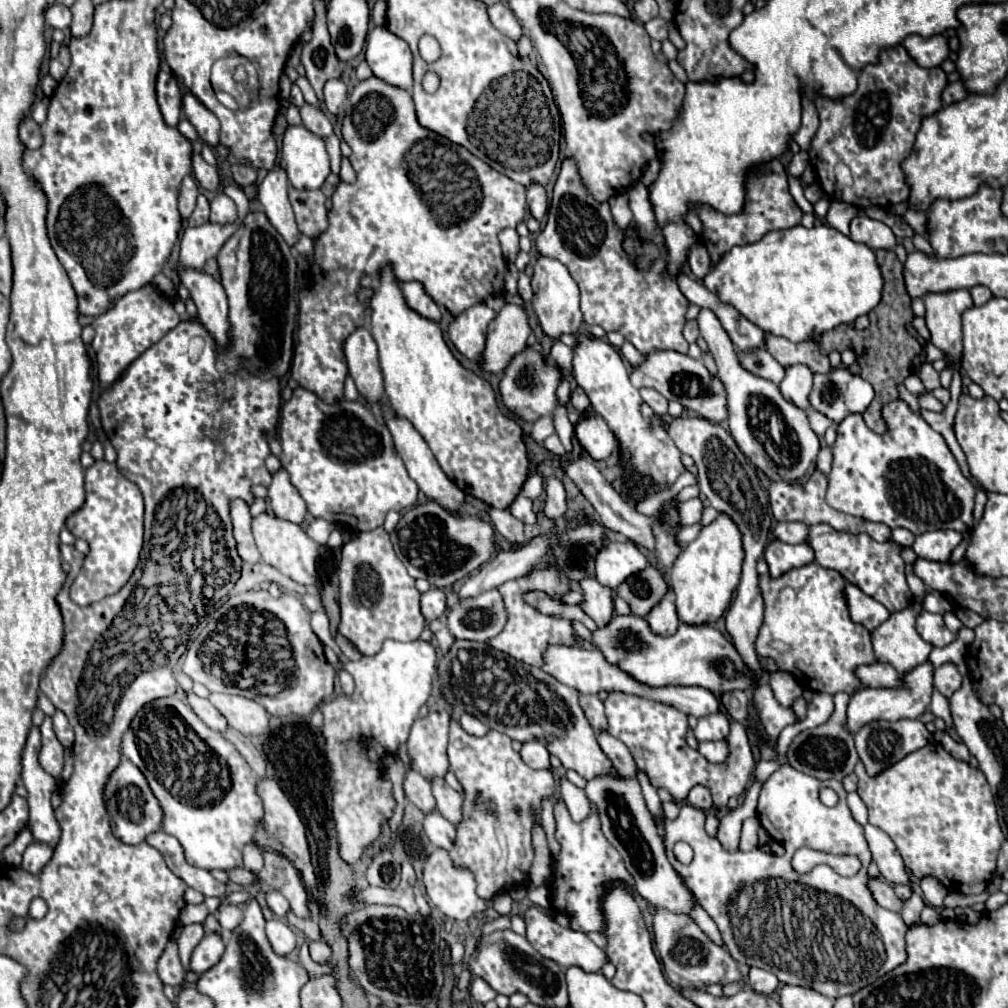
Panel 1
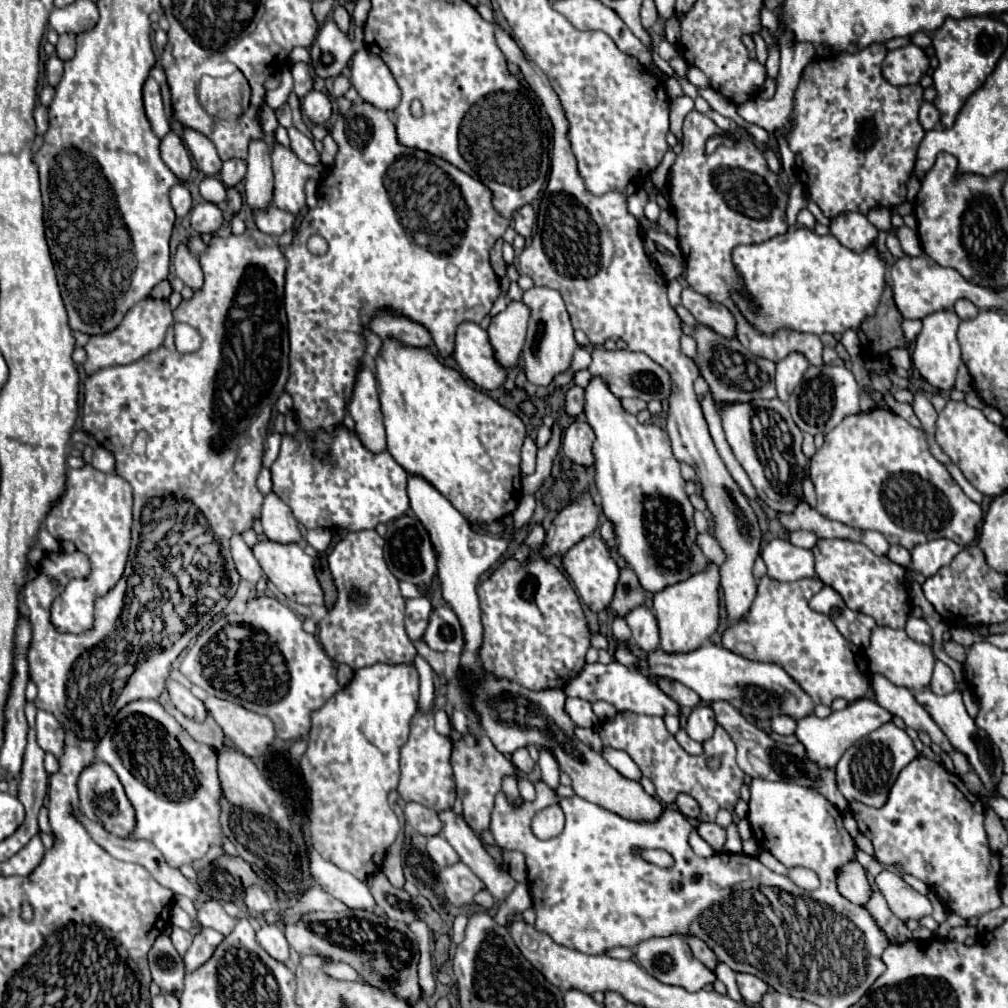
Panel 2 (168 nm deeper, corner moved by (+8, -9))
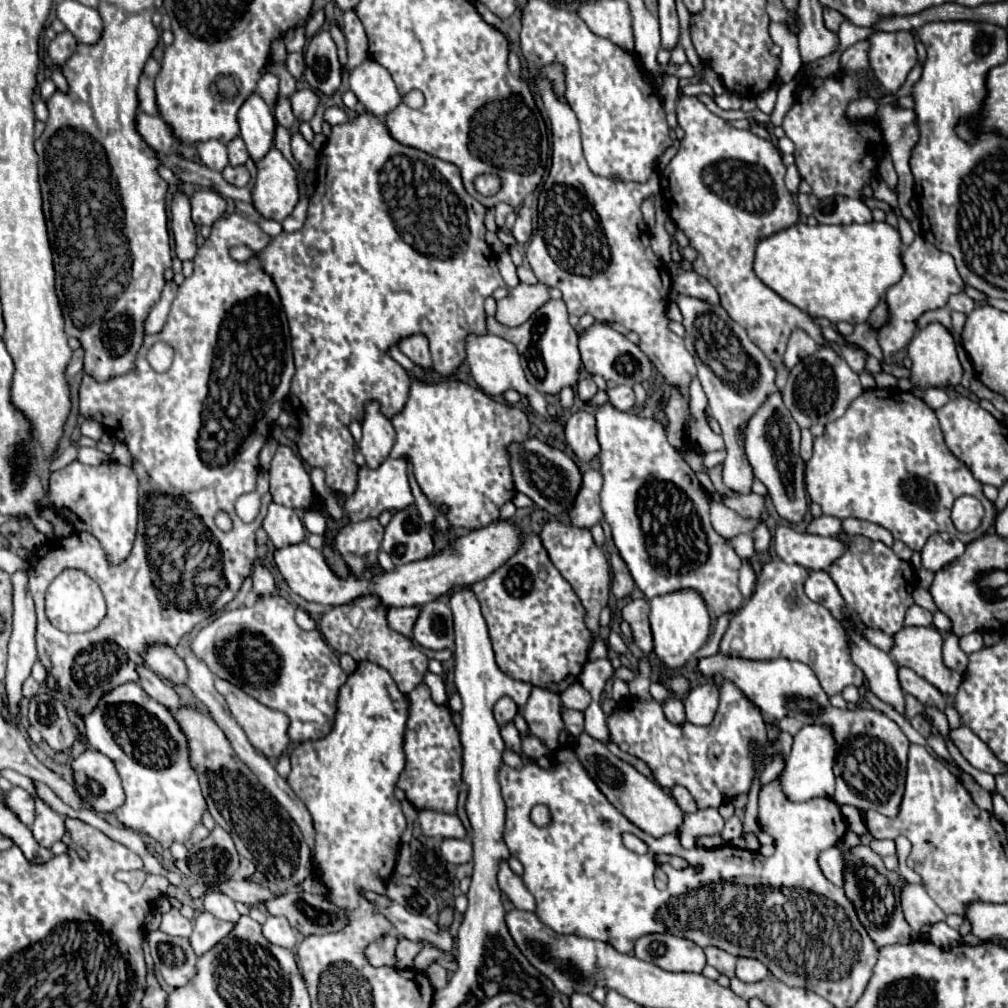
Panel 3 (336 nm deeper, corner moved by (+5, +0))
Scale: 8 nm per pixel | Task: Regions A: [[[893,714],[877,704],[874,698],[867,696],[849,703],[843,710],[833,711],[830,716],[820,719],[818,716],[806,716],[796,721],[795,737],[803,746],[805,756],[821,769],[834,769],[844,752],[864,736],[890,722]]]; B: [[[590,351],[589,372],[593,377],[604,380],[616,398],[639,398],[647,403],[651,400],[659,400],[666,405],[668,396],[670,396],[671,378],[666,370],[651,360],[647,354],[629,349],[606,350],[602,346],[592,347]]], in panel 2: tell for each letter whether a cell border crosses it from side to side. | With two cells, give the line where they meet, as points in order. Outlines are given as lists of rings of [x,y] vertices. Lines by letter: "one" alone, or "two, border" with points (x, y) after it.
A: one
B: one

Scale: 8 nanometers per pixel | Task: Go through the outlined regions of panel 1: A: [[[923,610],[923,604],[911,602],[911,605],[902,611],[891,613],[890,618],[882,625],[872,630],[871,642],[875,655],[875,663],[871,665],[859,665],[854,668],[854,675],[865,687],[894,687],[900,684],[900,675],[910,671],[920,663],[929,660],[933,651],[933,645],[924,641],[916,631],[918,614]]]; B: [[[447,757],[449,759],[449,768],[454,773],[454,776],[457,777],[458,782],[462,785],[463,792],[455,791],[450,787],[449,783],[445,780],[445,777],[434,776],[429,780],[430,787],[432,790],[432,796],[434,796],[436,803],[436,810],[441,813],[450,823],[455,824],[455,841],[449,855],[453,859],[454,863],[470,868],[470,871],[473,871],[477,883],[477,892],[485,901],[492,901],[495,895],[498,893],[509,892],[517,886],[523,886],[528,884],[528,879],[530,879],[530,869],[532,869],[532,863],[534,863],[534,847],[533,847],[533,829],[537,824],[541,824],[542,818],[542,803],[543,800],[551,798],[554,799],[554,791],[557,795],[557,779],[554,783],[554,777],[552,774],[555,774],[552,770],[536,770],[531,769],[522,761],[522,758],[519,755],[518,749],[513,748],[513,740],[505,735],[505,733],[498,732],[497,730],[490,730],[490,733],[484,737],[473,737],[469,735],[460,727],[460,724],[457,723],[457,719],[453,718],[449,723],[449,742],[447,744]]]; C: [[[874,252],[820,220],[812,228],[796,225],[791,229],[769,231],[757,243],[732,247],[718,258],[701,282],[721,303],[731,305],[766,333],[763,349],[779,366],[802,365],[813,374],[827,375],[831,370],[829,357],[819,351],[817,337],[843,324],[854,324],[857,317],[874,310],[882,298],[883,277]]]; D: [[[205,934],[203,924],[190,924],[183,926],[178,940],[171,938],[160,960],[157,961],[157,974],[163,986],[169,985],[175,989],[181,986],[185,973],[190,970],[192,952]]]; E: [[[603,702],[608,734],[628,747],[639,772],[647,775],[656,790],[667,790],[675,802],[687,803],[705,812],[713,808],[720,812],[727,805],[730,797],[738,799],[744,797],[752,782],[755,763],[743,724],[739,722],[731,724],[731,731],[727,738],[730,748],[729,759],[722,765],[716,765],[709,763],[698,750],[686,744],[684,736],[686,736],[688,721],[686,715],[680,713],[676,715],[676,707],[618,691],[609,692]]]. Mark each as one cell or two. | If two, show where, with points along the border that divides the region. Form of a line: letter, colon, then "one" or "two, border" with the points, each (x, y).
A: two, border (875, 662), (887, 662), (899, 675)
B: two, border (462, 793), (461, 817), (455, 824)
C: two, border (766, 334), (784, 336), (793, 342), (816, 338)
D: two, border (177, 940), (177, 953), (181, 967), (185, 972)
E: two, border (685, 802), (687, 793), (696, 784), (702, 784), (709, 791), (715, 807)

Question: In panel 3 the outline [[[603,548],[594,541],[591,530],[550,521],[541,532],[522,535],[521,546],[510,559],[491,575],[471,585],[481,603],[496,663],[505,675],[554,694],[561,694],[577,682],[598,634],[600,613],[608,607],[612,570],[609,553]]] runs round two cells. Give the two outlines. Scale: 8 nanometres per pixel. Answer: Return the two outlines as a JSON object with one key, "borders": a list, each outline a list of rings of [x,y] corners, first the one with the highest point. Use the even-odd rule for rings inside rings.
{"borders":[[[[555,520],[545,524],[539,532],[539,536],[554,567],[569,582],[581,599],[581,604],[586,611],[585,624],[592,631],[592,635],[597,636],[600,613],[604,607],[608,607],[607,600],[612,580],[608,551],[605,553],[603,551],[605,547],[594,541],[591,530],[573,525],[563,525]]],[[[539,533],[522,535],[516,553],[471,589],[481,603],[496,663],[505,675],[554,694],[577,682],[595,636],[585,624],[581,599],[554,567]]]]}

